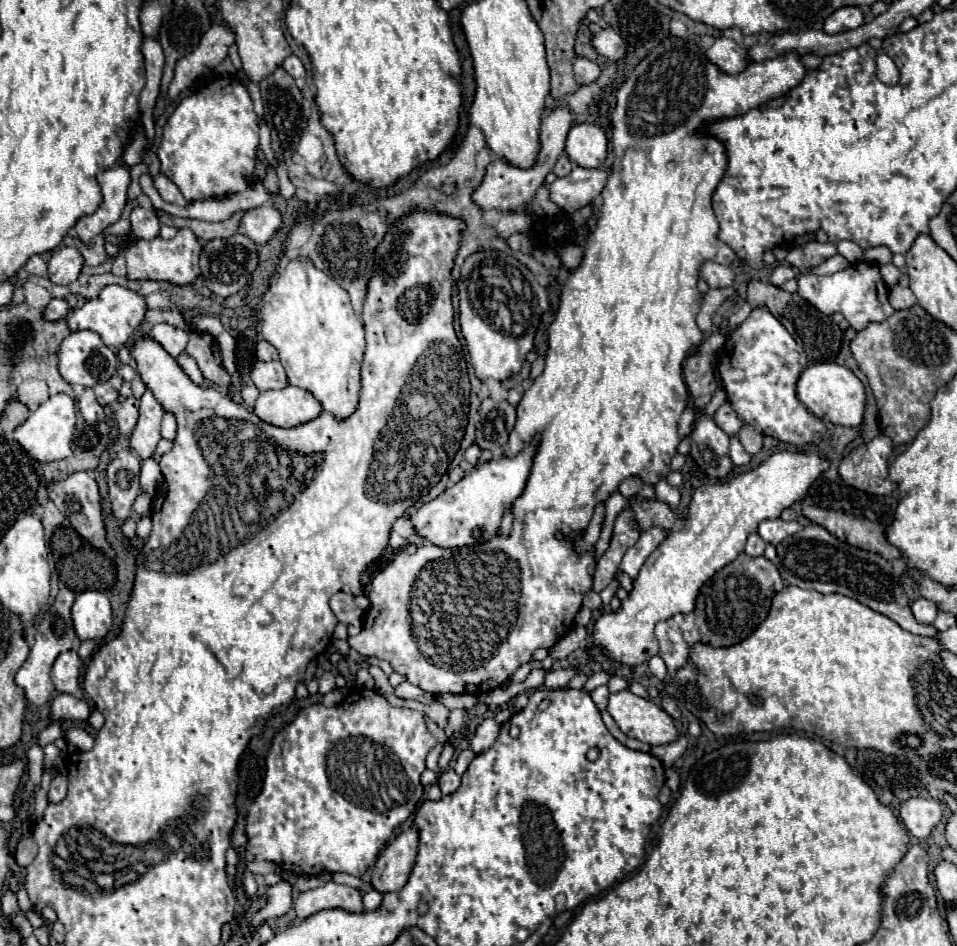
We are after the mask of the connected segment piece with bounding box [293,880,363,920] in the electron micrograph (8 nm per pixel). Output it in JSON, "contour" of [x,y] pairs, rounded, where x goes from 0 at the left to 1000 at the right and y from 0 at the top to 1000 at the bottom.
{"contour":[[[346,930],[333,939],[315,943],[306,956],[306,962],[312,973],[319,973],[321,968],[340,960],[363,960],[367,964],[377,964],[379,962],[377,943],[373,939],[352,934]]]}

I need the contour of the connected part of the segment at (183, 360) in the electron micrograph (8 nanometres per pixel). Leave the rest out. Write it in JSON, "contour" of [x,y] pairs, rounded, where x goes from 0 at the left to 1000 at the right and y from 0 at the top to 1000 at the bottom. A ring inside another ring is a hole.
{"contour":[[[187,376],[185,378],[185,383],[187,383],[187,387],[193,391],[193,395],[206,406],[206,408],[212,408],[214,406],[214,400],[212,400],[212,395],[210,395],[210,391],[206,389],[206,385],[204,385],[204,381],[200,381],[200,378],[195,378],[195,376]]]}

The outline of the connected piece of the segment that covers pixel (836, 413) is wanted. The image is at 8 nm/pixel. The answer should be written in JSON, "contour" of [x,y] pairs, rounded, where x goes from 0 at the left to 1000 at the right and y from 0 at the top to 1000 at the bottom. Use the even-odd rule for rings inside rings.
{"contour":[[[854,383],[843,387],[833,402],[833,421],[841,427],[847,438],[868,448],[898,450],[902,446],[904,410],[887,389],[877,387],[873,383]]]}

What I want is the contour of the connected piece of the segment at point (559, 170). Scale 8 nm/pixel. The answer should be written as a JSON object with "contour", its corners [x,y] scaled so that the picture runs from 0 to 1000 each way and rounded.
{"contour":[[[586,163],[584,169],[582,169],[582,173],[580,173],[580,178],[578,178],[578,182],[586,188],[586,186],[592,186],[597,182],[597,178],[599,178],[599,171],[595,169],[595,165]]]}

